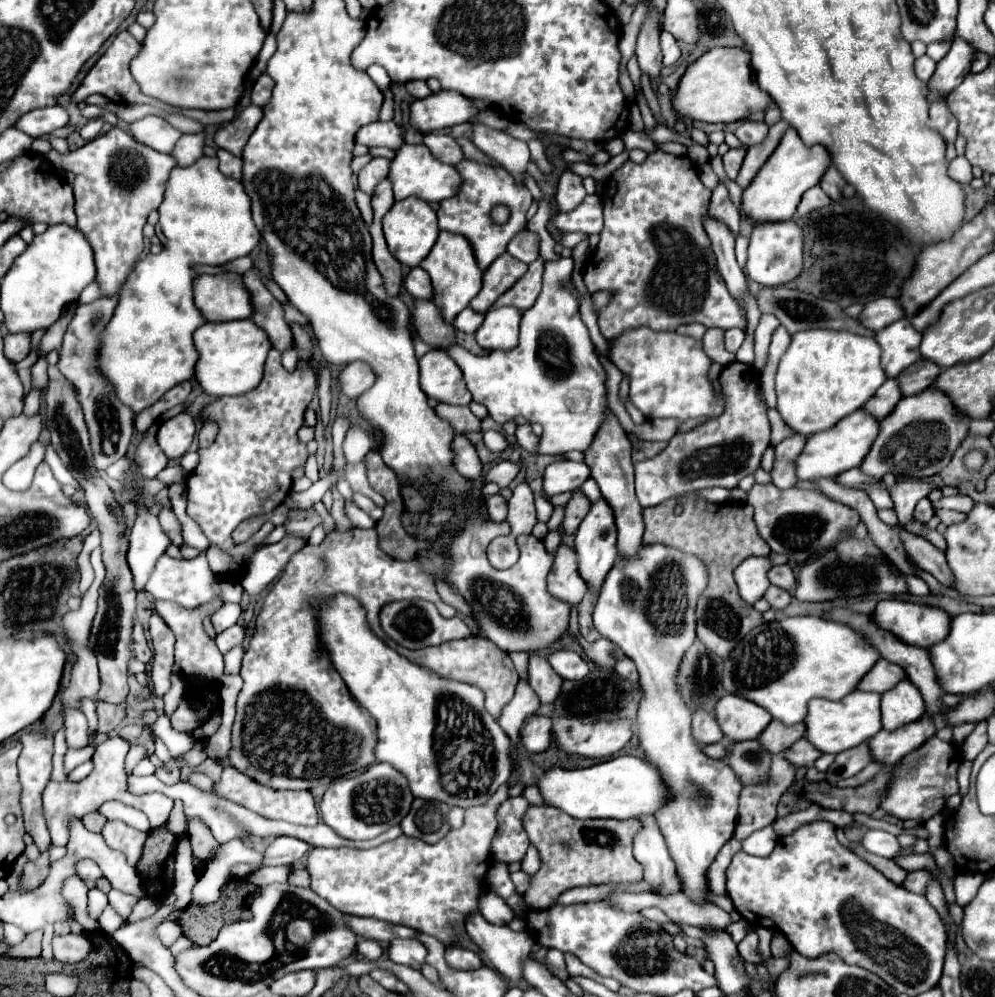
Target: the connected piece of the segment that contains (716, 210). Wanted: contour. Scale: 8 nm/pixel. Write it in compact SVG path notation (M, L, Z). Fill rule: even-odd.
M718 182L718 186L712 190L712 200L710 200L710 208L708 212L722 220L734 234L738 234L738 228L740 228L740 212L738 208L734 206L730 194L728 194L728 188L724 182Z

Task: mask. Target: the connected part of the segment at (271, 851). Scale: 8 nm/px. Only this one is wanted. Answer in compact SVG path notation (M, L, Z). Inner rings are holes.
M278 836L264 854L264 866L280 866L280 864L294 864L298 862L306 852L308 844L292 838L292 836Z

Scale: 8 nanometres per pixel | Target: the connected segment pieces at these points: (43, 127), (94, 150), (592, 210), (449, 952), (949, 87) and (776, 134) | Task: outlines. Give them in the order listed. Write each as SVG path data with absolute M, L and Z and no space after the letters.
M54 106L54 108L42 108L42 110L24 114L16 122L16 128L20 128L22 132L26 132L32 138L38 138L38 136L48 134L66 124L68 124L68 110L62 106Z
M114 126L74 152L60 156L56 150L50 150L46 158L56 168L70 170L76 176L72 188L76 198L78 230L82 230L96 254L96 280L102 294L118 294L142 254L142 228L148 214L162 202L164 184L170 170L176 166L174 156L142 146L134 136Z
M586 196L584 202L568 214L558 214L554 218L554 226L562 232L584 232L584 234L598 234L602 230L602 202L600 198Z
M454 944L446 948L446 964L456 970L478 970L484 966L484 960L476 952Z
M954 38L950 52L938 62L936 72L930 78L930 100L948 96L962 82L962 78L970 72L970 58L974 58L976 52L978 50L974 50L974 46L970 46L964 38Z
M784 120L776 122L774 126L770 126L768 130L768 136L760 142L760 144L754 144L748 148L746 152L746 158L744 158L744 164L740 168L740 174L736 178L736 182L746 188L752 178L756 176L756 172L762 168L762 164L768 160L768 156L774 152L774 148L778 146L778 142L782 140L782 134L788 130L788 124Z

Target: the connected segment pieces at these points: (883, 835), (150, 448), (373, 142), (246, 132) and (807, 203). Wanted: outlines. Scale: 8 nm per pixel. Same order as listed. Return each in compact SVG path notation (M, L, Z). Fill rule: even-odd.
M868 830L862 840L862 846L868 852L884 856L884 858L894 858L902 850L902 846L898 844L898 838L884 830Z
M144 436L144 440L138 446L134 462L138 474L142 474L144 478L154 478L160 470L166 468L168 458L156 444L156 436Z
M373 122L360 128L355 137L356 144L364 146L386 146L390 150L398 150L404 144L402 130L396 122Z
M256 104L246 106L232 122L218 128L214 142L218 144L218 148L224 148L224 150L232 152L234 156L240 156L244 144L252 136L252 130L258 126L262 116L264 114L262 114L260 106L256 106Z
M814 186L814 188L806 190L806 194L802 196L802 200L800 200L800 204L798 204L798 214L804 216L804 214L808 214L810 210L816 210L816 208L828 206L828 204L830 204L828 194L822 192L820 186Z

